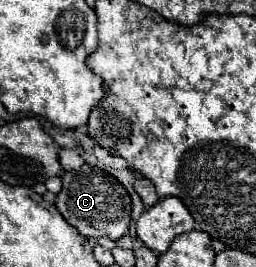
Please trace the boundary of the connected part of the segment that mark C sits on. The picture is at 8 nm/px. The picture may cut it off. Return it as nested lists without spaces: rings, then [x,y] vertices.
[[[83,164],[79,170],[63,172],[61,180],[63,180],[63,188],[55,198],[55,206],[61,212],[61,216],[73,228],[77,228],[81,236],[95,238],[95,240],[107,236],[111,240],[119,240],[129,230],[131,198],[135,196],[133,186],[131,186],[131,196],[129,196],[127,190],[111,174],[107,174],[101,168],[93,168],[89,164]]]

